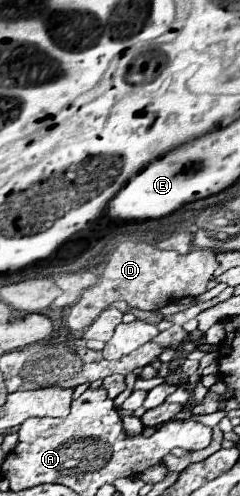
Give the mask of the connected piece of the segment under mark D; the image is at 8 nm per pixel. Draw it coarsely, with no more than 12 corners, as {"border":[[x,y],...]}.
{"border":[[122,241],[66,311],[88,329],[118,299],[142,311],[198,297],[220,263]]}

